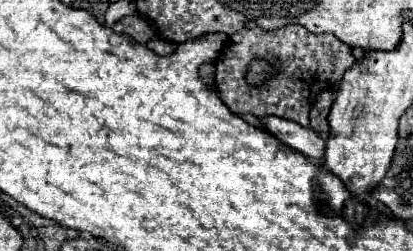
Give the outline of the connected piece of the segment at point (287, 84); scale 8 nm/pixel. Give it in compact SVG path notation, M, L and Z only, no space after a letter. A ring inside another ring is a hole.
M286 25L276 31L264 31L260 27L254 27L254 29L244 27L228 39L222 53L218 55L216 89L220 83L218 95L234 113L240 113L240 115L252 113L256 117L276 115L276 117L296 121L302 127L308 127L310 105L314 105L314 99L318 97L318 93L322 93L322 89L330 89L336 95L342 75L350 65L354 65L352 49L330 33L314 35L306 31L302 25ZM256 59L264 59L268 61L268 65L280 67L276 75L270 75L258 87L246 81L248 65Z

